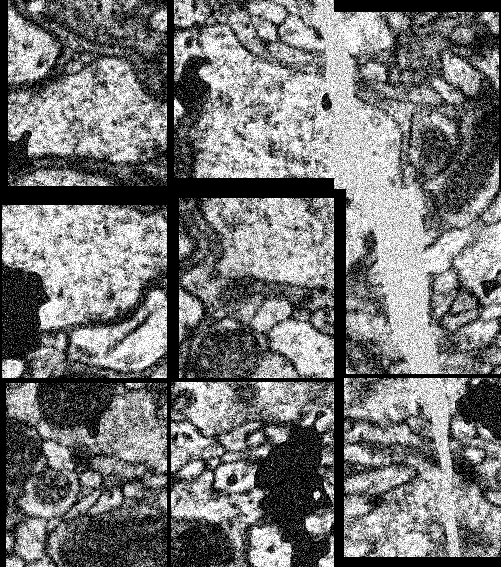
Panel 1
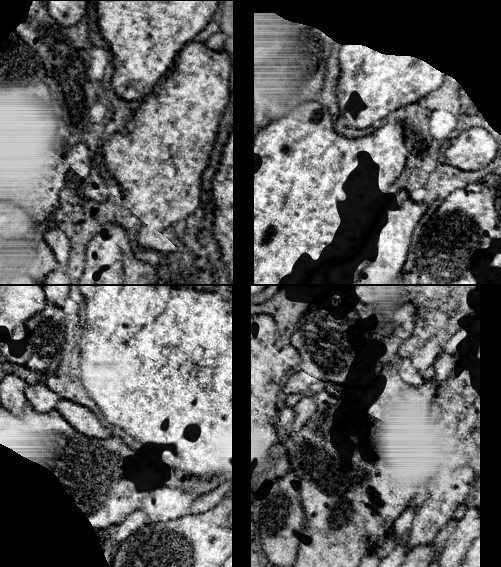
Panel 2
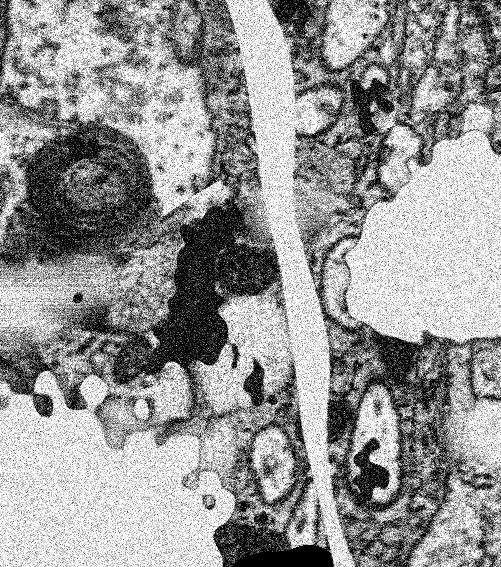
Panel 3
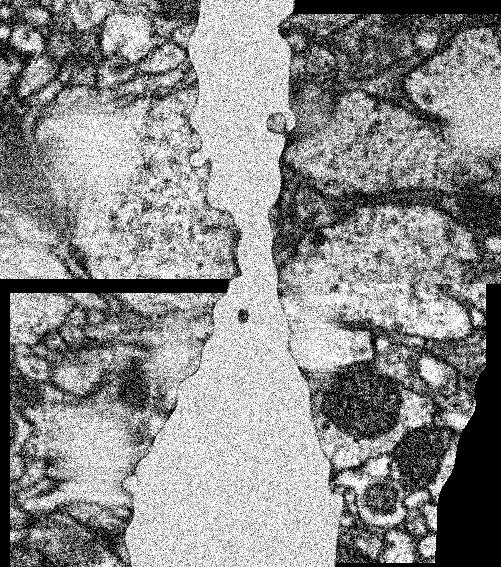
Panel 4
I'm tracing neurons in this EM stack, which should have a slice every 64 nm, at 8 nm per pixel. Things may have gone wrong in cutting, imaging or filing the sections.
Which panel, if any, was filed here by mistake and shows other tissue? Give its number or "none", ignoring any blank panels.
3

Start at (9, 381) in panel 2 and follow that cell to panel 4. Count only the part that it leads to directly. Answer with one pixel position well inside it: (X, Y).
(40, 70)

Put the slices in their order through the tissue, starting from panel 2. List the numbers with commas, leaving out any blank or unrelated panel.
2, 4, 1

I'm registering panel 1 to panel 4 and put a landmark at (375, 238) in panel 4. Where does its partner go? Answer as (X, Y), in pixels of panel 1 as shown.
(96, 221)

